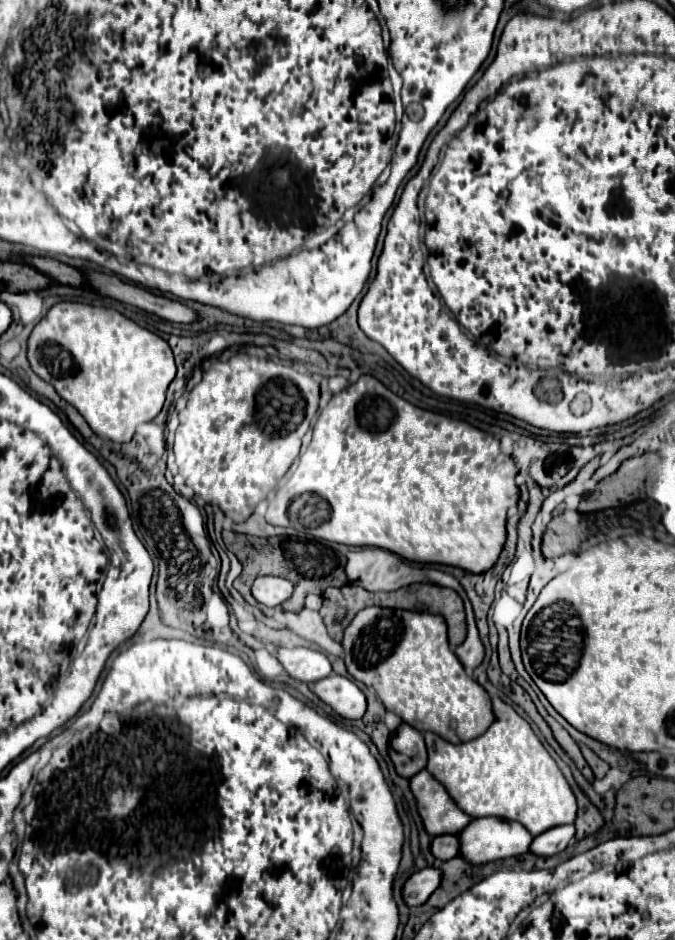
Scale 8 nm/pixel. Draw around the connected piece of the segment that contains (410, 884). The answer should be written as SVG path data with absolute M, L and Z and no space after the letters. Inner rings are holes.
M424 868L420 872L414 872L404 888L402 888L402 898L406 902L406 906L422 906L428 896L434 892L434 888L438 888L438 880L440 880L440 870L438 868Z

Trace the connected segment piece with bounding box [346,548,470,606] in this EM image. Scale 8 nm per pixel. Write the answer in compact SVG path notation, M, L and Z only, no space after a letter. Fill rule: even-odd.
M358 548L348 552L348 564L346 564L346 576L352 584L358 584L370 592L394 592L402 586L414 584L414 582L428 582L428 584L438 584L438 586L446 586L452 588L454 592L460 594L460 598L464 598L464 606L470 606L470 600L464 592L464 588L458 584L458 580L454 580L450 574L434 570L434 568L418 568L418 566L410 566L406 560L402 560L400 556L388 552L388 550L380 550L380 548Z

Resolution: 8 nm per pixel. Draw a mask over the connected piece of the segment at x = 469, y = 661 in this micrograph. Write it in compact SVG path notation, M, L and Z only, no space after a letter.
M468 614L466 622L468 622L468 636L466 636L464 644L460 644L456 648L456 656L462 662L462 666L466 668L468 676L472 676L472 672L484 660L484 644L482 644L482 640L478 636L478 628L476 628L476 622L474 622L472 614Z

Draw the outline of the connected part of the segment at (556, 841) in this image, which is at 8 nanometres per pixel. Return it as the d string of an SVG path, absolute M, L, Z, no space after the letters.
M556 826L550 828L546 832L542 832L540 836L534 838L534 842L530 844L530 852L534 856L554 856L560 854L568 842L574 838L574 826Z

